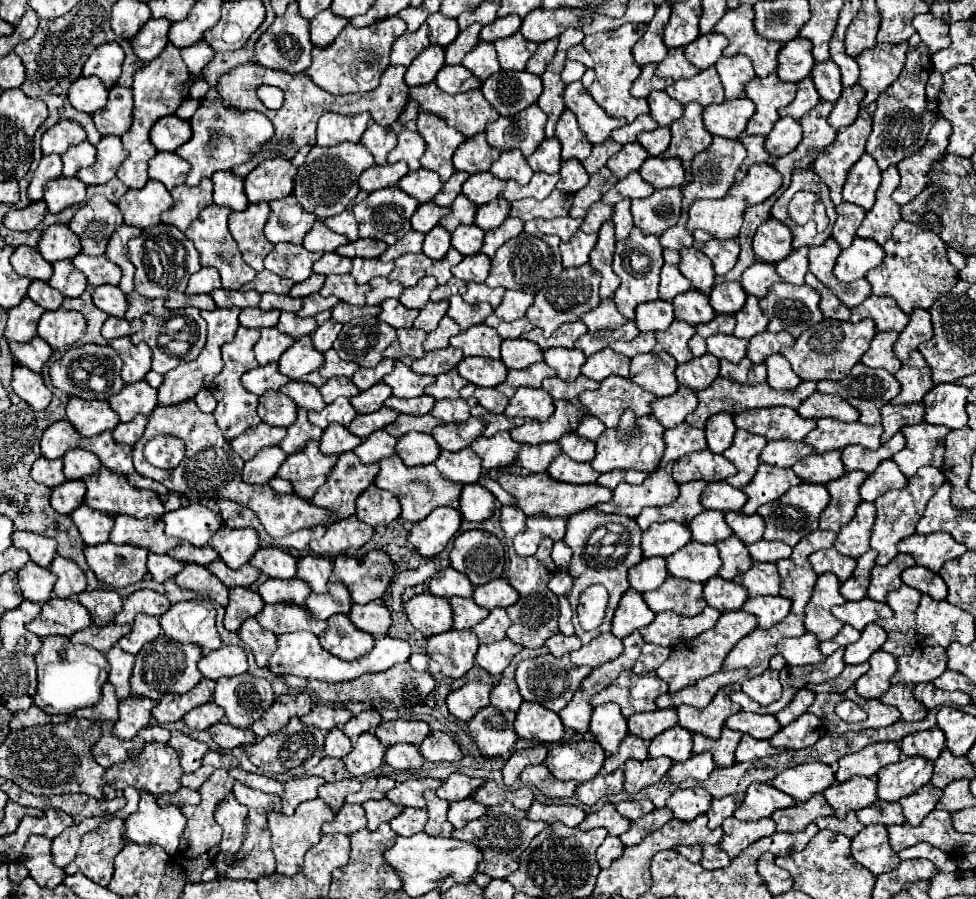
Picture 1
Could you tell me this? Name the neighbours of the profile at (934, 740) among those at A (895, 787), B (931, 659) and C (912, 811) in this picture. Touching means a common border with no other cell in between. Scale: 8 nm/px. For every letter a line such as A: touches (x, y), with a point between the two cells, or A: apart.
A: touches (920, 756)
B: apart
C: apart

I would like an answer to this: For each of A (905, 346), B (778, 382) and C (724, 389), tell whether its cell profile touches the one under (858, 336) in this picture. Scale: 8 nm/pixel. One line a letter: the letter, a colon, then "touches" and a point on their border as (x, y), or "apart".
A: apart
B: touches (790, 365)
C: touches (809, 380)

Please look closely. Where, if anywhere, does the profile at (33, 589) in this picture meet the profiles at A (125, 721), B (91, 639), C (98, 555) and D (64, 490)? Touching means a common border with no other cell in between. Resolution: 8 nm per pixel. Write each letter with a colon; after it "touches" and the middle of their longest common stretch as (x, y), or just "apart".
A: apart
B: apart
C: apart
D: apart

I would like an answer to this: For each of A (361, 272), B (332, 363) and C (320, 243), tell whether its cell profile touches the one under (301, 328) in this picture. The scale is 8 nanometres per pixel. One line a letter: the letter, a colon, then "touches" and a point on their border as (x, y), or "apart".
A: apart
B: apart
C: apart

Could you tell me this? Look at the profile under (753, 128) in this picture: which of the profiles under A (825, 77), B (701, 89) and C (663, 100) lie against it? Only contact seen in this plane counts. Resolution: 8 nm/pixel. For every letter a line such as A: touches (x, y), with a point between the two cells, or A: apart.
A: apart
B: apart
C: apart

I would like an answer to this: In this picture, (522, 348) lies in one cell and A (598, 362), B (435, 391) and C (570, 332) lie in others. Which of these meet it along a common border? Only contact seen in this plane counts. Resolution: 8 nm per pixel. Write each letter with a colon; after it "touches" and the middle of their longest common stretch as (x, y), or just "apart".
A: apart
B: apart
C: touches (532, 342)

